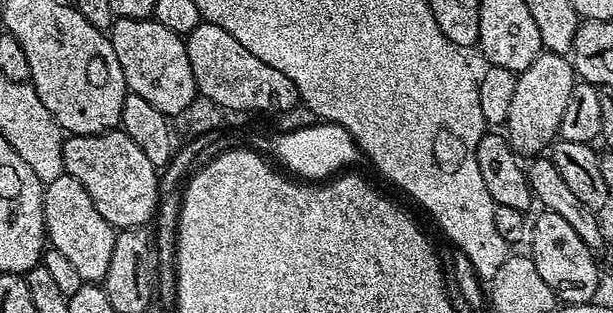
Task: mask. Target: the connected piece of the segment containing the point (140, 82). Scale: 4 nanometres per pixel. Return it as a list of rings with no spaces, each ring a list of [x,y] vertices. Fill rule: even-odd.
[[[115,18],[108,31],[116,60],[124,68],[124,80],[129,93],[142,96],[167,116],[185,115],[198,94],[198,85],[188,64],[188,52],[183,35],[164,28],[164,24],[149,18]]]

